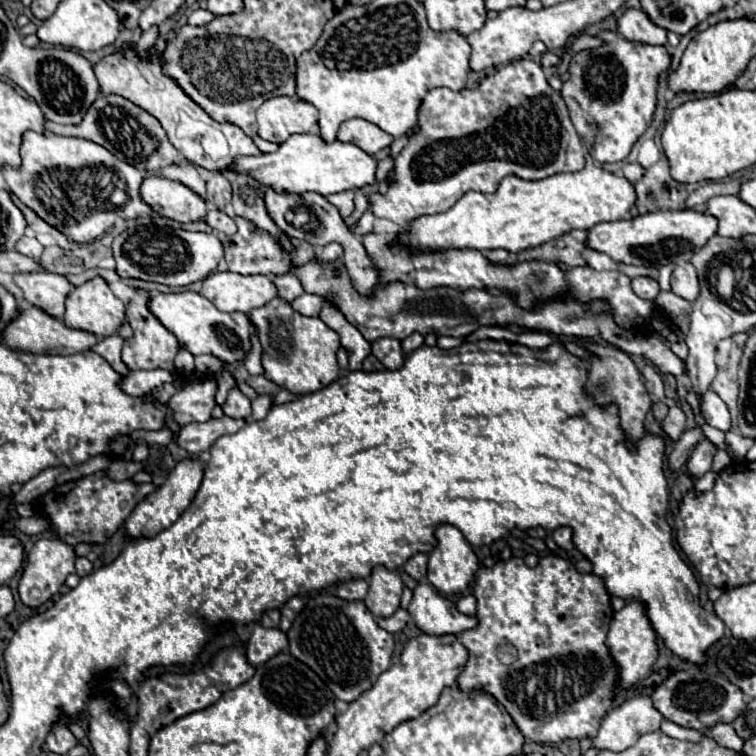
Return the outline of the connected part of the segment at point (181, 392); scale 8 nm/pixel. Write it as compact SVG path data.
M208 375L196 383L184 385L184 379L178 379L178 393L168 401L168 407L174 411L174 419L180 425L188 425L192 421L208 421L212 415L212 407L216 405L216 381Z

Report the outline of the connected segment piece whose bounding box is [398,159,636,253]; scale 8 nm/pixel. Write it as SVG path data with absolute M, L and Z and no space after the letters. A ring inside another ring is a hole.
M586 159L586 167L576 173L556 173L540 181L524 181L520 177L504 177L498 191L492 195L470 191L466 193L452 209L438 215L424 215L418 221L412 221L410 231L400 233L398 241L414 245L414 249L506 249L510 253L526 251L536 245L542 245L554 237L560 237L572 229L590 229L602 221L620 221L630 217L636 207L634 183L624 175L610 173L602 167L596 167L592 159Z

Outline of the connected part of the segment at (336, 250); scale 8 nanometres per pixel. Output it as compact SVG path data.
M328 243L324 249L322 249L322 255L320 255L320 261L322 263L332 263L334 259L342 257L344 255L344 249L338 245L338 243Z

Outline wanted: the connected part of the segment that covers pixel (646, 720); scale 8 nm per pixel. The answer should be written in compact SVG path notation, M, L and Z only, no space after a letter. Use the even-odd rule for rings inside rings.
M634 695L608 711L602 719L598 735L592 739L592 747L598 751L626 751L642 735L658 731L664 717L654 709L650 697Z

